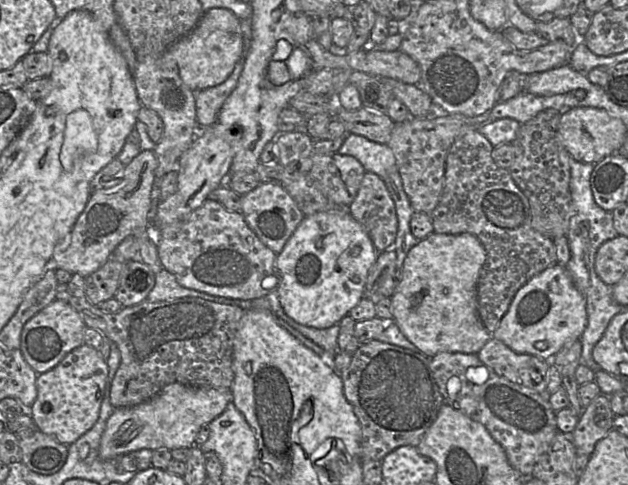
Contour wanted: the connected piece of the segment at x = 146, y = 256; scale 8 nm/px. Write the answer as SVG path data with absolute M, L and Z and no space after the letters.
M142 150L125 166L122 181L116 187L90 195L88 202L77 218L71 231L71 243L64 251L53 252L52 268L64 269L84 278L98 270L112 256L114 249L127 237L138 238L139 260L157 274L163 269L149 223L152 190L156 186L155 170L158 161L154 150Z

